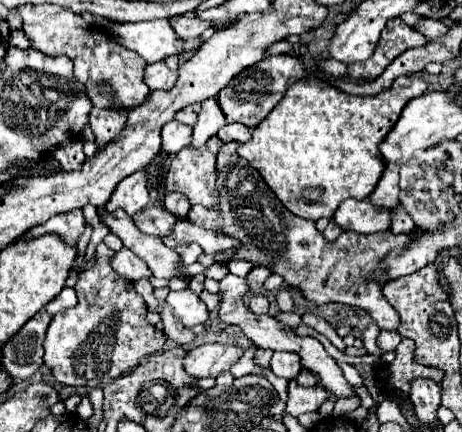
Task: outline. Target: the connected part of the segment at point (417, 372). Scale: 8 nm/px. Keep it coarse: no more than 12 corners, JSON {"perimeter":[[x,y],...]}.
{"perimeter":[[402,338],[391,364],[377,364],[385,394],[409,396],[411,380],[443,380],[443,370],[411,360],[414,342]]}

